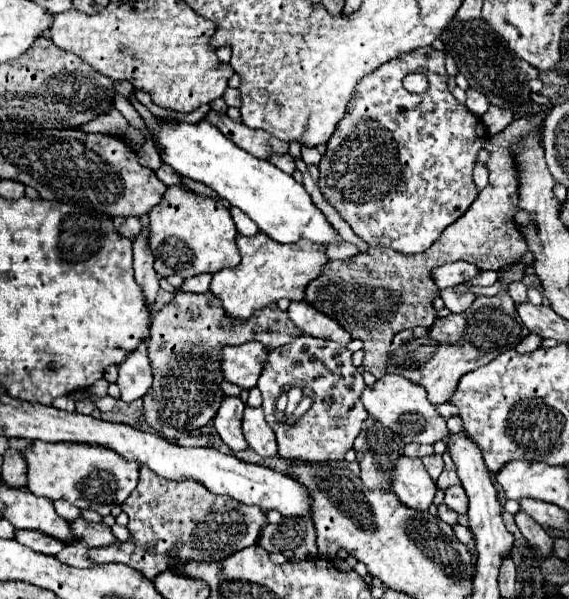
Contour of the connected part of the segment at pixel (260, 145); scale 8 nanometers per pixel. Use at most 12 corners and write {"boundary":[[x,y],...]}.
{"boundary":[[210,111],[204,121],[218,127],[240,149],[268,159],[288,153],[288,143]]}

